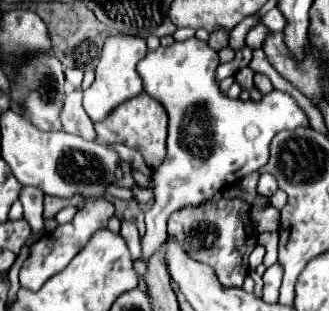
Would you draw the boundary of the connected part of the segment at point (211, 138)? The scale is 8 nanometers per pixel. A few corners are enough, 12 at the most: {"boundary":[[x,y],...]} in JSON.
{"boundary":[[191,37],[136,67],[165,105],[141,255],[165,219],[261,169],[309,127],[285,91],[221,95],[217,51]]}

